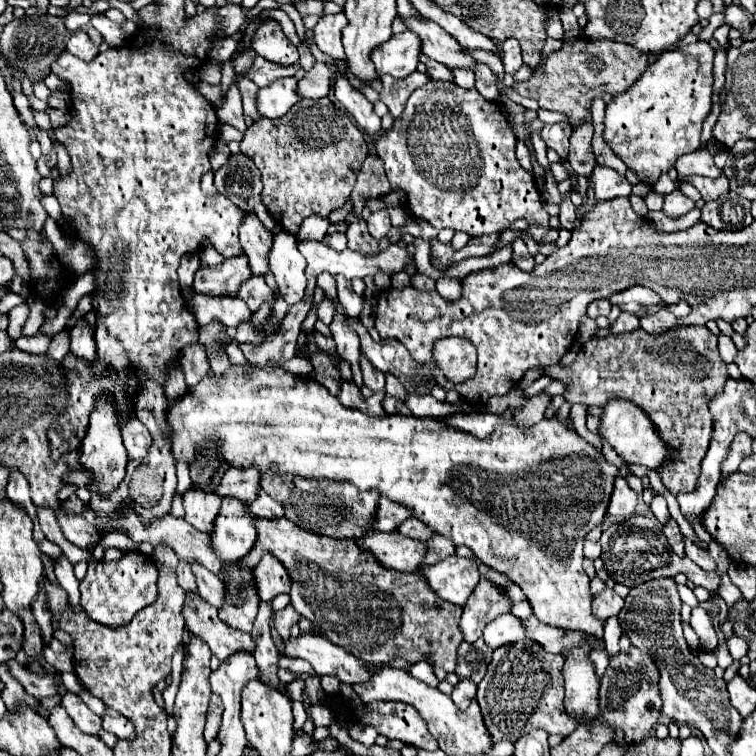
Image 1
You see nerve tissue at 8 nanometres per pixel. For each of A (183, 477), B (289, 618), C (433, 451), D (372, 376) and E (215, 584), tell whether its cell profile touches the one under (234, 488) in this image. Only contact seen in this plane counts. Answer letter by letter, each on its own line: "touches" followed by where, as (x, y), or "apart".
A: apart
B: apart
C: touches (245, 468)
D: apart
E: apart

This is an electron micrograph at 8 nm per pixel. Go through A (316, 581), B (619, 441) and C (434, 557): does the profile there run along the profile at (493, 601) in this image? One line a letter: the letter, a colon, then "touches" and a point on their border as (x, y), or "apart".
A: touches (459, 624)
B: apart
C: apart

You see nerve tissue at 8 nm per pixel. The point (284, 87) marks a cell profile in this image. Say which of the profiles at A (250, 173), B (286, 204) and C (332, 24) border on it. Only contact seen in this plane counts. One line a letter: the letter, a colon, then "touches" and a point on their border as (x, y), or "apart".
A: apart
B: touches (284, 113)
C: apart

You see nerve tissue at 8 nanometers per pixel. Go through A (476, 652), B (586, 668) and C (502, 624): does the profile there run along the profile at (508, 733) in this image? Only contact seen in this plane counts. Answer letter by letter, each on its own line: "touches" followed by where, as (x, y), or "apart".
A: touches (487, 666)
B: touches (564, 693)
C: touches (510, 643)

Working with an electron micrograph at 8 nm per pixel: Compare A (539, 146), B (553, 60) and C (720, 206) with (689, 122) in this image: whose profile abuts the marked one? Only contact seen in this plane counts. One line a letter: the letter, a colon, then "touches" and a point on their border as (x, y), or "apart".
A: apart
B: touches (632, 84)
C: apart

